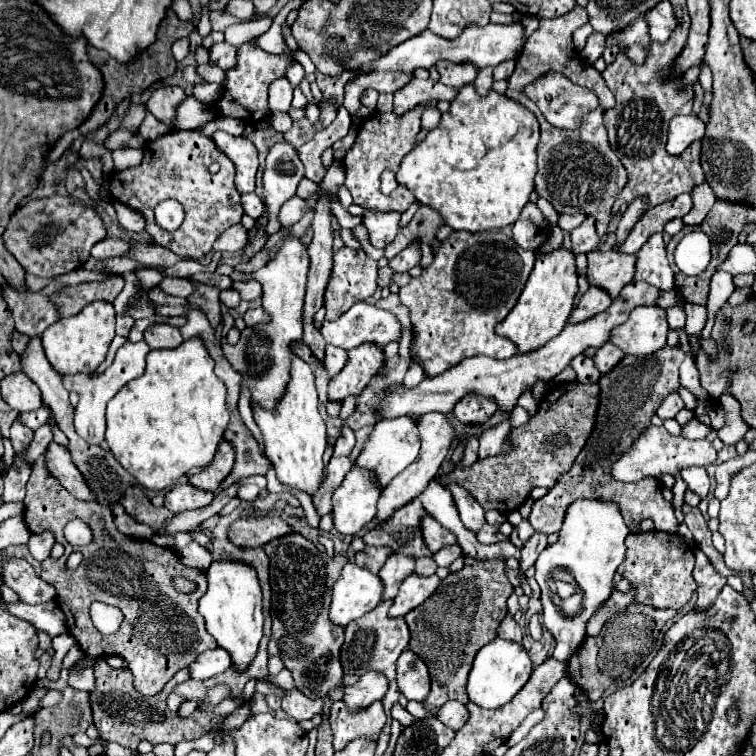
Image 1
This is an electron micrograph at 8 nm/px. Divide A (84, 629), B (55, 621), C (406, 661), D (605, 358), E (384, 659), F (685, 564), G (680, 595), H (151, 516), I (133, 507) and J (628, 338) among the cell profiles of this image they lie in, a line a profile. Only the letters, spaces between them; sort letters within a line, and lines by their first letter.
A
B
C
D
E
F G
H I
J

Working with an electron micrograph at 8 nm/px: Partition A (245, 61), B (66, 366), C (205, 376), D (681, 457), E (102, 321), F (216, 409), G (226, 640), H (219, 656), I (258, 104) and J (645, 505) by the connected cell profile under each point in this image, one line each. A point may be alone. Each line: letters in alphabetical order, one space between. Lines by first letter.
A I
B E
C F
D
G
H
J

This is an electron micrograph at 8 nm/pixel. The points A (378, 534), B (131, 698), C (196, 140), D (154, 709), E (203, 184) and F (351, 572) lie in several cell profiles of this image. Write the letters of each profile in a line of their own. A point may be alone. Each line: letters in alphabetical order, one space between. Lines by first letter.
A
B D
C E
F

